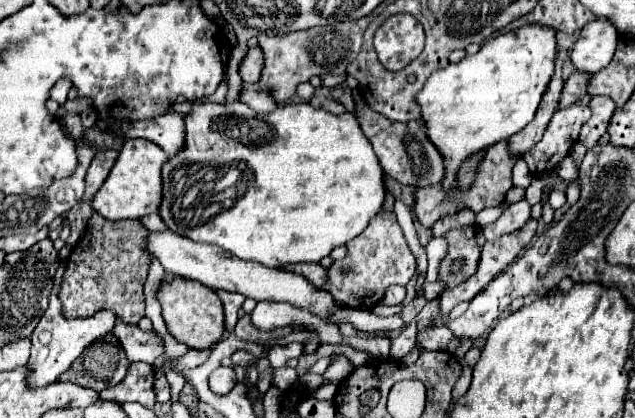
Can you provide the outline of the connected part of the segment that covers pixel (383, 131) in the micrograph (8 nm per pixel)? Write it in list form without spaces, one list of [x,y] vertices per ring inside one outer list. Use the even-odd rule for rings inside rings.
[[[355,97],[355,113],[357,113],[359,125],[365,133],[365,137],[371,141],[373,151],[387,175],[391,175],[399,183],[411,185],[411,187],[417,187],[417,185],[425,187],[431,183],[439,183],[443,179],[443,175],[445,175],[443,157],[439,157],[439,151],[435,149],[435,145],[431,145],[427,141],[421,121],[407,121],[407,123],[387,121],[387,117],[379,117],[379,113],[369,109],[367,103],[363,101],[363,97]]]

